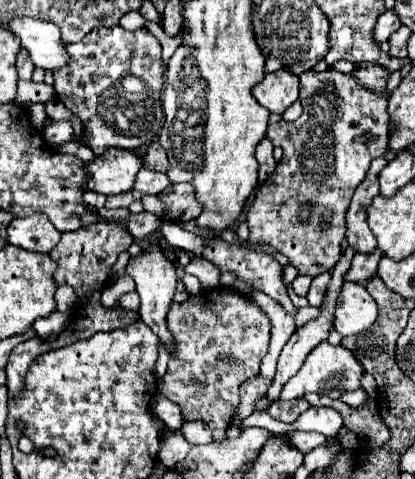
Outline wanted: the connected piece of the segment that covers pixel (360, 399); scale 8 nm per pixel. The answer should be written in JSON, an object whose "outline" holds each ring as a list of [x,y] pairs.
{"outline":[[[363,389],[347,391],[347,393],[343,393],[343,395],[341,395],[341,401],[357,409],[357,407],[363,407],[363,405],[367,403],[367,395],[365,395],[365,391],[363,391]]]}

